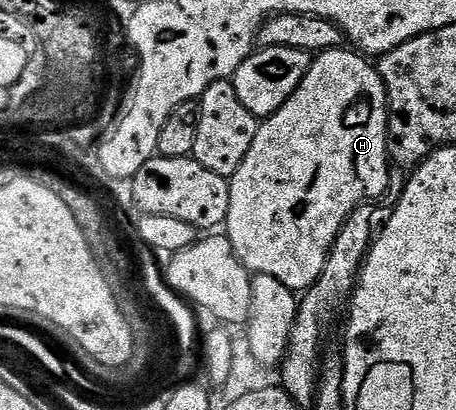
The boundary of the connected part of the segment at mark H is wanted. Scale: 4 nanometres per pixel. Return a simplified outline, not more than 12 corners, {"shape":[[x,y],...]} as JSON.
{"shape":[[322,51],[258,126],[223,224],[304,293],[389,190],[389,98]]}

